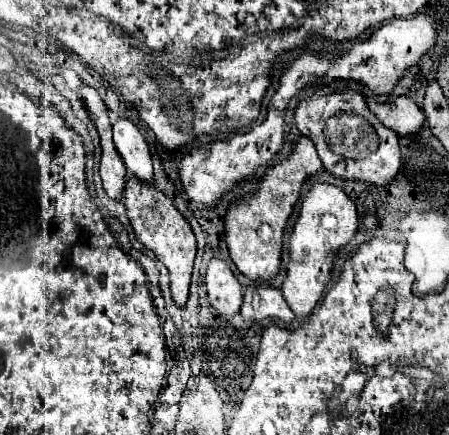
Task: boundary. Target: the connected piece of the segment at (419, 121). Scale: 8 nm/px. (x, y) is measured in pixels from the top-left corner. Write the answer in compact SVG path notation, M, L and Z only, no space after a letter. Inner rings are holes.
M400 96L394 102L386 102L386 104L368 100L368 106L372 114L398 136L404 136L404 138L416 136L424 128L424 112L410 98Z

